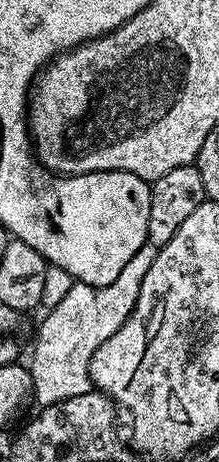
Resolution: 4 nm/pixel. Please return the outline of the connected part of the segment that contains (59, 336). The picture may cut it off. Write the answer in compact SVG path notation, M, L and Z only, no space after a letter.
M145 244L131 263L119 271L119 279L110 285L74 283L67 296L44 314L46 317L37 329L37 342L33 345L33 362L27 365L33 376L33 397L38 406L59 404L94 388L93 380L89 378L91 355L95 355L95 351L99 351L99 347L103 347L131 315L139 299L139 287L143 287L143 279L147 271L151 271L157 250L158 246Z

